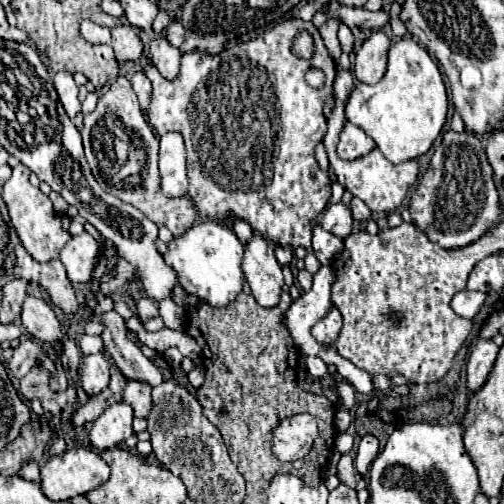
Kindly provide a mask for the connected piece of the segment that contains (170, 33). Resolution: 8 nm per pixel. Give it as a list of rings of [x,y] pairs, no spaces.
[[[177,20],[171,22],[169,28],[165,30],[165,38],[167,38],[167,42],[171,42],[171,46],[179,48],[183,44],[183,26],[181,26],[181,22],[177,22]]]

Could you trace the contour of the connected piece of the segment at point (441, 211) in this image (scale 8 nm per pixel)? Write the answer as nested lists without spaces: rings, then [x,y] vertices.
[[[449,130],[441,146],[435,148],[431,166],[409,206],[413,224],[427,234],[427,238],[443,248],[461,248],[483,236],[499,218],[499,196],[493,184],[493,170],[475,134],[455,134]]]

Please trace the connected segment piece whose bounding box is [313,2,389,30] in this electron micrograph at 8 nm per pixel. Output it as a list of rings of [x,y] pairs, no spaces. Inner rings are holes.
[[[331,2],[327,14],[323,14],[321,10],[315,14],[313,24],[319,28],[329,18],[339,18],[349,28],[373,28],[373,30],[377,30],[377,28],[381,28],[381,26],[387,24],[389,14],[383,12],[383,10],[379,10],[379,12],[367,12],[363,8],[347,8],[347,6],[339,4],[339,2]]]

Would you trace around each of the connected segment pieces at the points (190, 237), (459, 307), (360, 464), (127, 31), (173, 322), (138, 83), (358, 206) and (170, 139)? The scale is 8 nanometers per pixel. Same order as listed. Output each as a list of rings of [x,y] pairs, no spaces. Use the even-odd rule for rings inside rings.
[[[215,220],[193,224],[183,236],[173,238],[167,244],[163,260],[177,272],[177,284],[187,292],[197,296],[201,302],[207,302],[215,308],[223,308],[235,300],[243,288],[243,244],[235,232],[227,226],[221,226]]]
[[[461,290],[461,292],[457,292],[457,294],[453,296],[451,308],[453,308],[455,314],[459,314],[461,318],[473,318],[473,316],[481,310],[485,298],[487,298],[487,294],[483,294],[483,292]]]
[[[363,436],[355,454],[355,468],[361,476],[369,472],[369,466],[377,458],[377,454],[379,454],[379,440],[375,436]]]
[[[83,20],[80,24],[80,33],[91,44],[107,44],[115,50],[119,62],[137,60],[143,52],[143,44],[135,34],[133,26],[123,24],[115,28],[103,28],[93,24],[91,20]]]
[[[169,298],[159,300],[159,316],[163,318],[167,328],[173,328],[179,332],[185,330],[185,310],[181,306],[177,306],[173,300],[169,300]]]
[[[135,72],[131,78],[131,84],[133,84],[133,90],[135,90],[139,102],[141,102],[141,108],[145,110],[151,100],[151,82],[147,80],[147,76],[143,72]]]
[[[353,198],[351,204],[349,204],[349,208],[351,208],[351,214],[353,214],[353,218],[355,218],[357,222],[367,222],[367,220],[371,218],[371,210],[369,210],[367,204],[365,204],[363,200],[359,200],[359,198]]]
[[[167,132],[161,136],[159,148],[159,172],[161,190],[165,196],[187,194],[187,152],[183,146],[183,136],[179,132]]]

